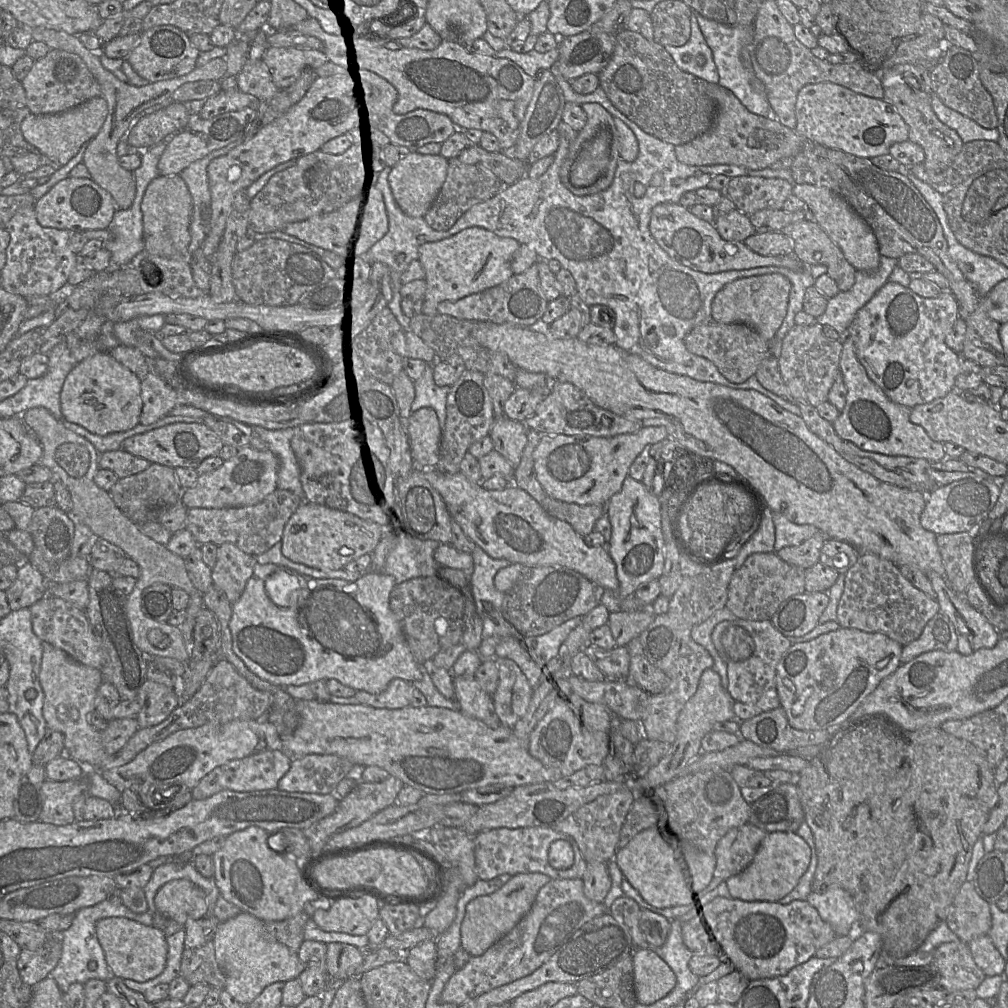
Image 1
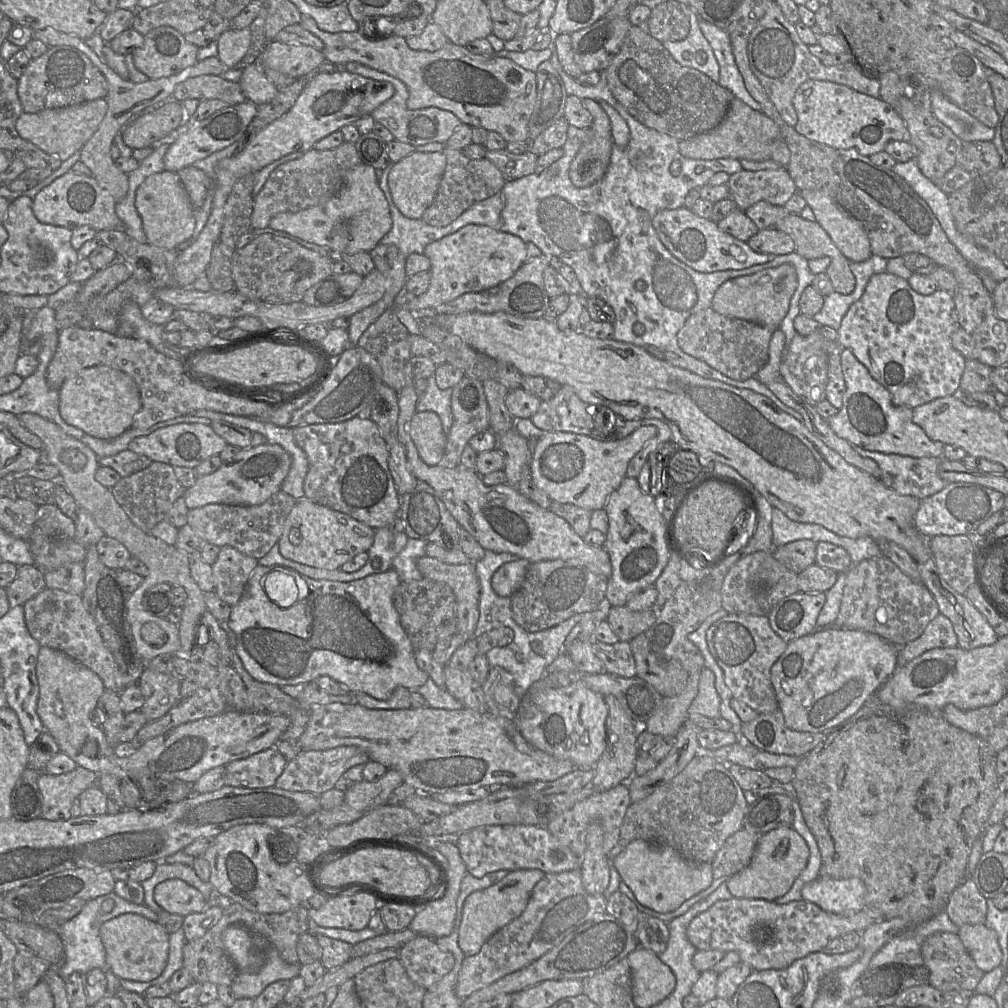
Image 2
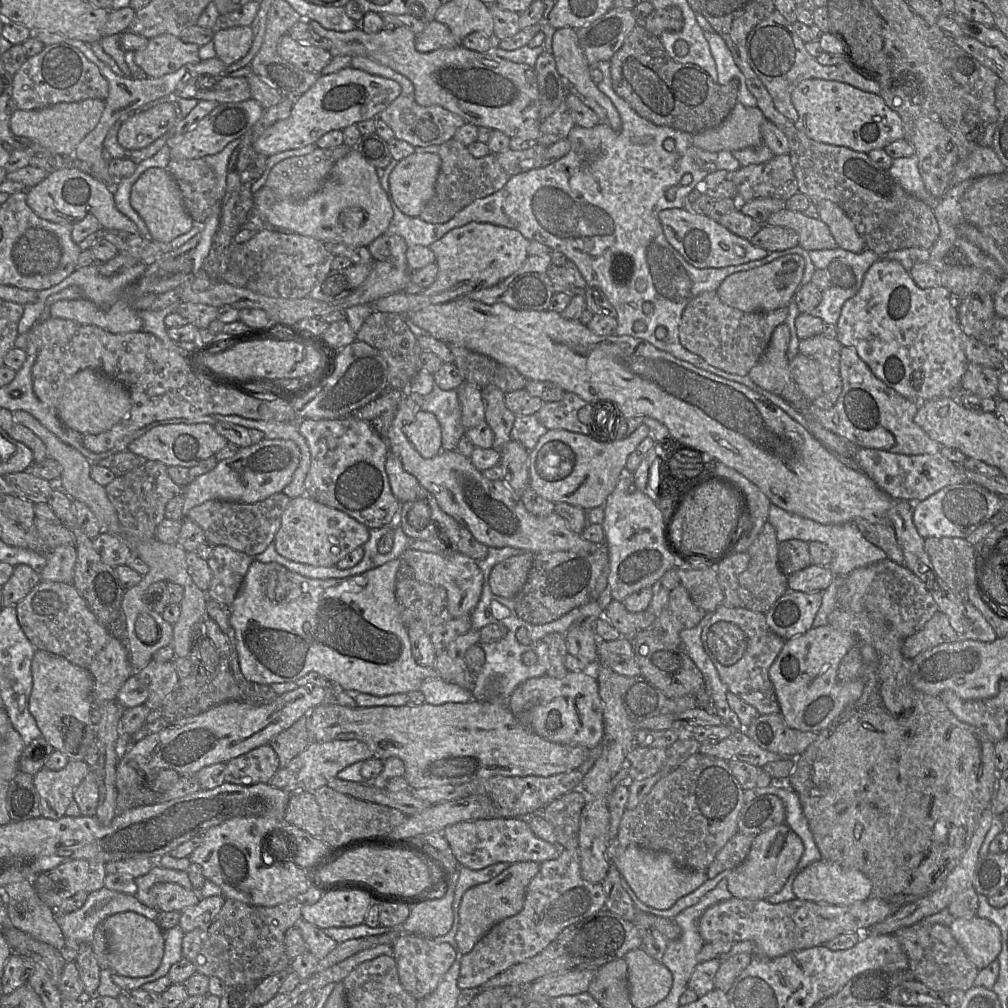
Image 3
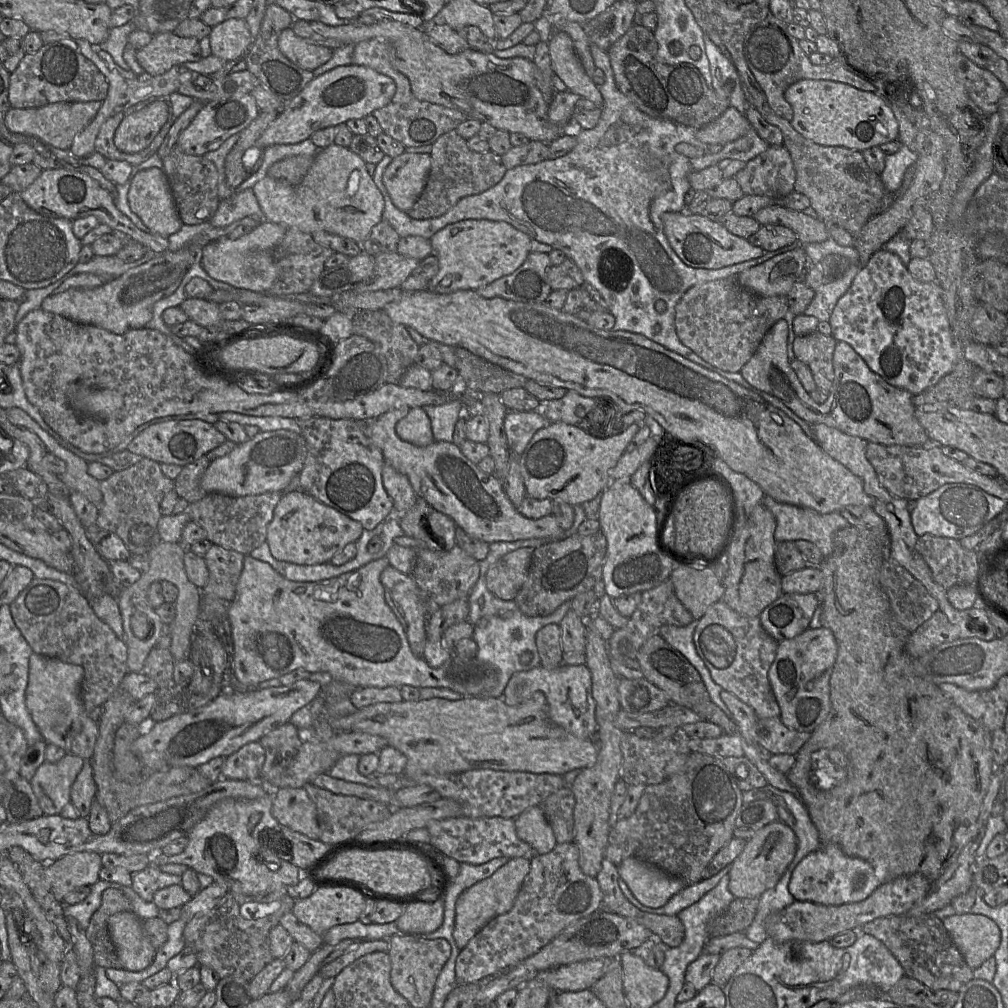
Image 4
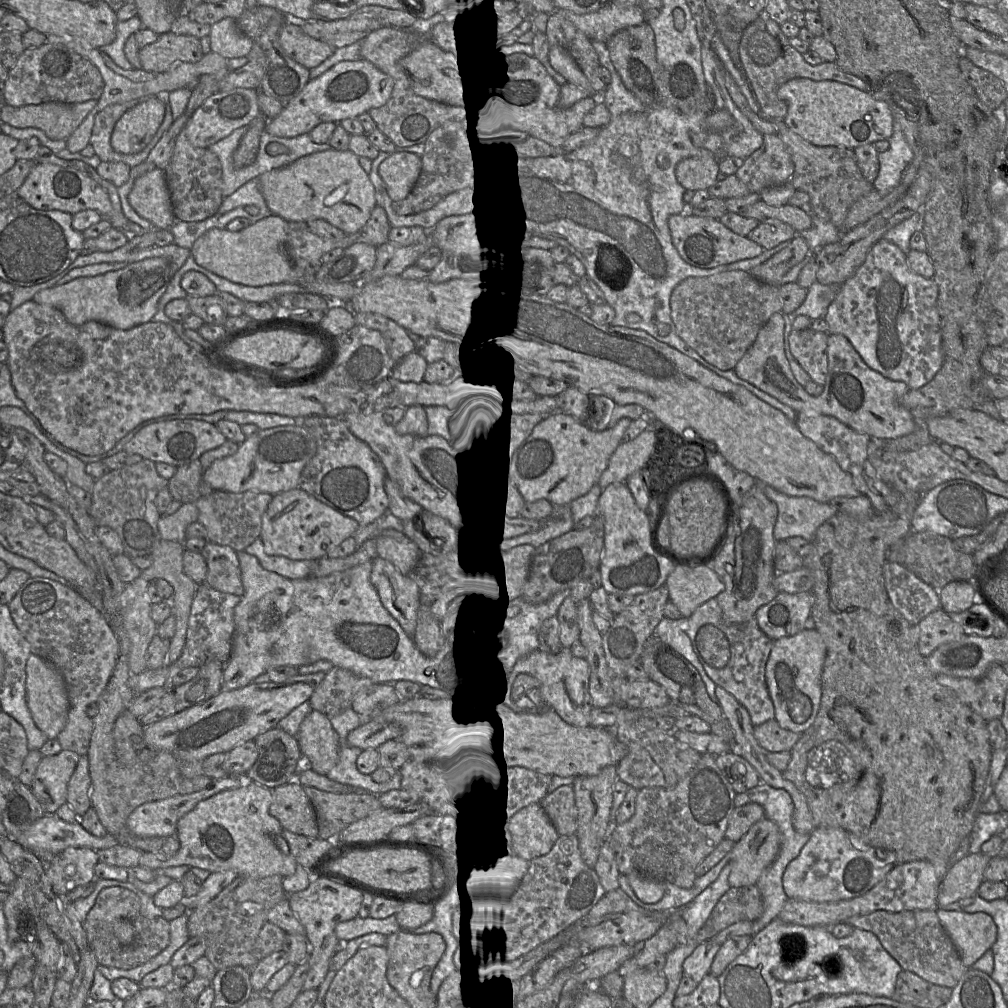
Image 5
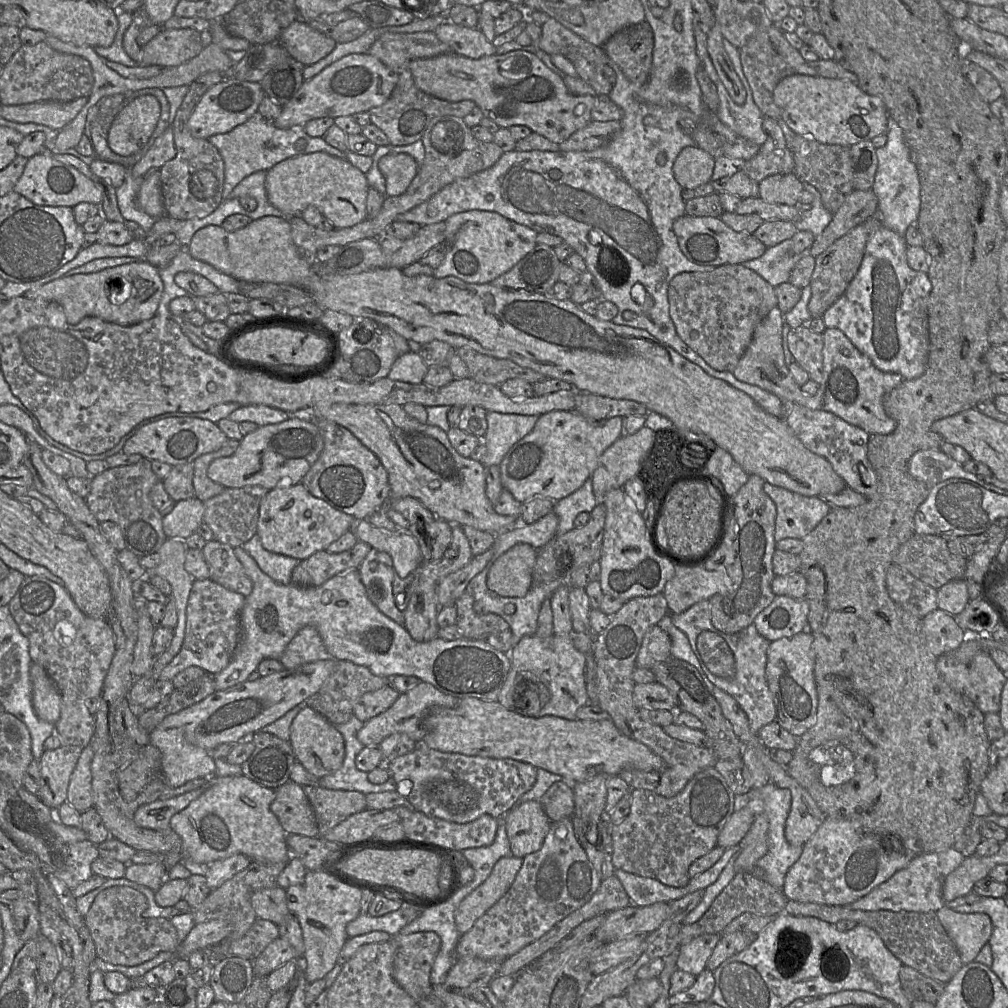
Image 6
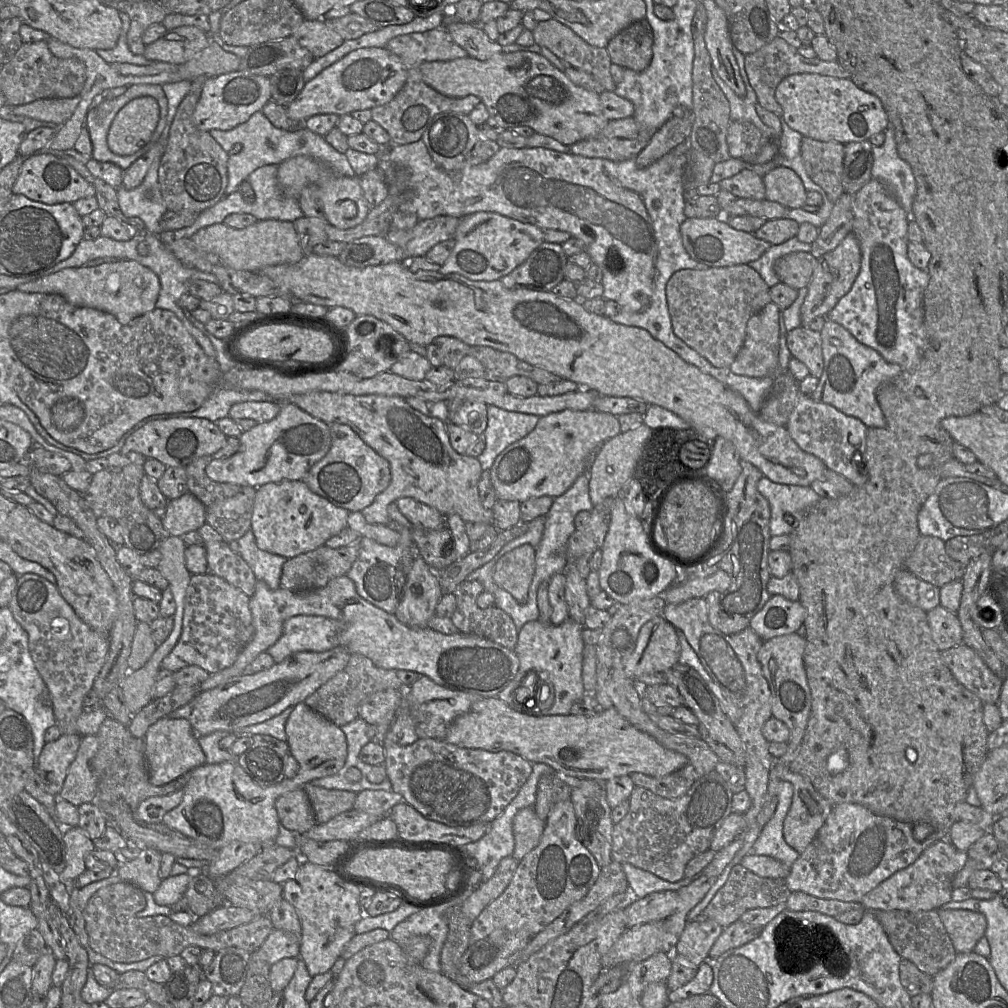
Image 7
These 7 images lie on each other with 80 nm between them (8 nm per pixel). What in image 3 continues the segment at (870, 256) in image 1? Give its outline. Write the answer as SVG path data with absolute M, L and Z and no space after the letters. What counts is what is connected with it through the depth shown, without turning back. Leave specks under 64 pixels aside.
M829 200L815 205L819 219L828 226L838 247L853 253L860 253L867 248L853 222L839 206Z

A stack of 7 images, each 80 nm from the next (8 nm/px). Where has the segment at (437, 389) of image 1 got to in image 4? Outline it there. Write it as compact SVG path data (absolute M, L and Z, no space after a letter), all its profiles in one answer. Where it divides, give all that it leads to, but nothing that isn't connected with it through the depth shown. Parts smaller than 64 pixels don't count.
M452 396L441 405L426 405L422 408L430 418L435 441L452 442L455 424L467 409L465 402Z

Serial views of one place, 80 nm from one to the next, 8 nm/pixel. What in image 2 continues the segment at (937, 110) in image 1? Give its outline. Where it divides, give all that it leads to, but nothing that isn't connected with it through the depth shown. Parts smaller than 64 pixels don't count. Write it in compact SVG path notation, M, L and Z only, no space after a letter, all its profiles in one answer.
M938 89L930 92L931 110L934 116L952 130L964 143L992 141L994 128L989 128L949 101Z

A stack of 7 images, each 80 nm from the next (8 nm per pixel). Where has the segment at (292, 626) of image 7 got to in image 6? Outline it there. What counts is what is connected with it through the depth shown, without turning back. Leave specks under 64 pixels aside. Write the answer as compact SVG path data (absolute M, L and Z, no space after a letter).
M313 626L303 627L289 642L279 661L287 669L318 661L334 659L326 650L322 638Z

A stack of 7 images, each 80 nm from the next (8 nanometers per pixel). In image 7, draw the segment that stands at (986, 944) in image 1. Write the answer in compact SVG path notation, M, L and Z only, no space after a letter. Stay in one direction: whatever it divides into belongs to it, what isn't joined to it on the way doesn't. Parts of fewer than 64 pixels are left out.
M938 910L938 915L956 953L974 951L977 942L985 937L987 921L983 914L969 910Z

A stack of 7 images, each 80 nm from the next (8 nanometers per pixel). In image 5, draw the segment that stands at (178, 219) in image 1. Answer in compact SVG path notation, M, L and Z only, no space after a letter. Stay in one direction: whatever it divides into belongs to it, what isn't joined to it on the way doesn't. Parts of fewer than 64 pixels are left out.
M155 168L136 178L128 194L128 202L153 228L170 230L176 221L162 169Z

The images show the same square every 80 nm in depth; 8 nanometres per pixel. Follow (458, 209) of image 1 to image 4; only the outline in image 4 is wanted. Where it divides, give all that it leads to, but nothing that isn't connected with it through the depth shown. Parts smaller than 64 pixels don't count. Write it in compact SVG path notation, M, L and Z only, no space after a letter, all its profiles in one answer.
M455 129L441 135L432 144L430 156L431 169L425 188L413 207L406 212L408 216L417 220L436 218L445 214L460 199L480 194L499 183L507 171L501 156L490 150L485 153L472 151L467 140Z

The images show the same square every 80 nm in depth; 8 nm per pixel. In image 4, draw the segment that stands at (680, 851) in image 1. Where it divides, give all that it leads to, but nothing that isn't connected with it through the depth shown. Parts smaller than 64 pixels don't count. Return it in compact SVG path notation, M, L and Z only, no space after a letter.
M629 857L618 865L619 876L644 906L660 908L687 885L660 868Z

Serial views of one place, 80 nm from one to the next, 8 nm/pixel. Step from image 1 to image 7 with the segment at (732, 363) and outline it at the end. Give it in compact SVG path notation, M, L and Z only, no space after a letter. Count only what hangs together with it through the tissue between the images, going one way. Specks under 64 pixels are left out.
M748 264L679 270L667 282L666 298L674 334L716 368L730 367L744 343L748 320L772 301L770 287Z

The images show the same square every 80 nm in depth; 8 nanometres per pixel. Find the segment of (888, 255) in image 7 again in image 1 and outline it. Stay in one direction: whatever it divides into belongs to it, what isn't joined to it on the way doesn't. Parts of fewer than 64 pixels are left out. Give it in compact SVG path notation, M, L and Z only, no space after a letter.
M888 281L857 312L848 329L848 336L853 340L857 358L869 378L891 401L912 409L942 398L954 390L962 357L946 345L945 338L958 318L958 303L951 292L941 291L934 298L924 298L908 287Z

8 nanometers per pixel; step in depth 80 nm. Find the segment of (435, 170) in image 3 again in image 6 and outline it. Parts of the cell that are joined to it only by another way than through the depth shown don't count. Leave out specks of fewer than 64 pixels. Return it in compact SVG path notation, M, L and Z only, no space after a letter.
M407 153L389 154L379 161L379 169L386 180L386 196L403 194L417 175L419 166Z

